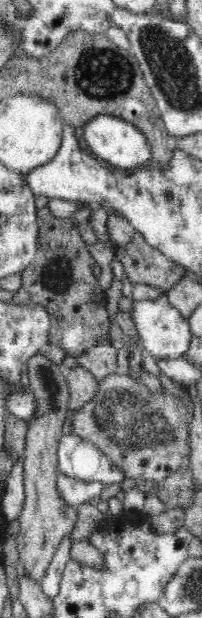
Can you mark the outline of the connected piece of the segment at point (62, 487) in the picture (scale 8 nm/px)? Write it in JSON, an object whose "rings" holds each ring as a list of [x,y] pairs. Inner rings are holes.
{"rings":[[[59,469],[55,471],[56,486],[60,498],[73,508],[87,504],[93,497],[97,497],[103,491],[105,485],[97,481],[78,480],[67,476]]]}

